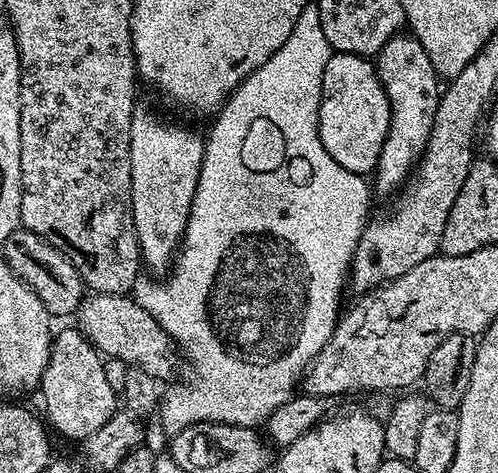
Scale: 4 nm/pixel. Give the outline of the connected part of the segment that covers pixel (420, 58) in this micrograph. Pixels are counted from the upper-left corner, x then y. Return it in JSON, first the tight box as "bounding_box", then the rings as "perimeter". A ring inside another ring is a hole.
{"bounding_box":[375,34,443,193],"perimeter":[[[398,34],[389,39],[377,51],[375,67],[391,110],[389,134],[387,142],[383,144],[383,154],[379,156],[375,177],[379,191],[396,193],[410,179],[425,152],[443,88],[437,85],[439,77],[435,66],[431,66],[427,50],[423,50],[421,43],[412,34]]]}

